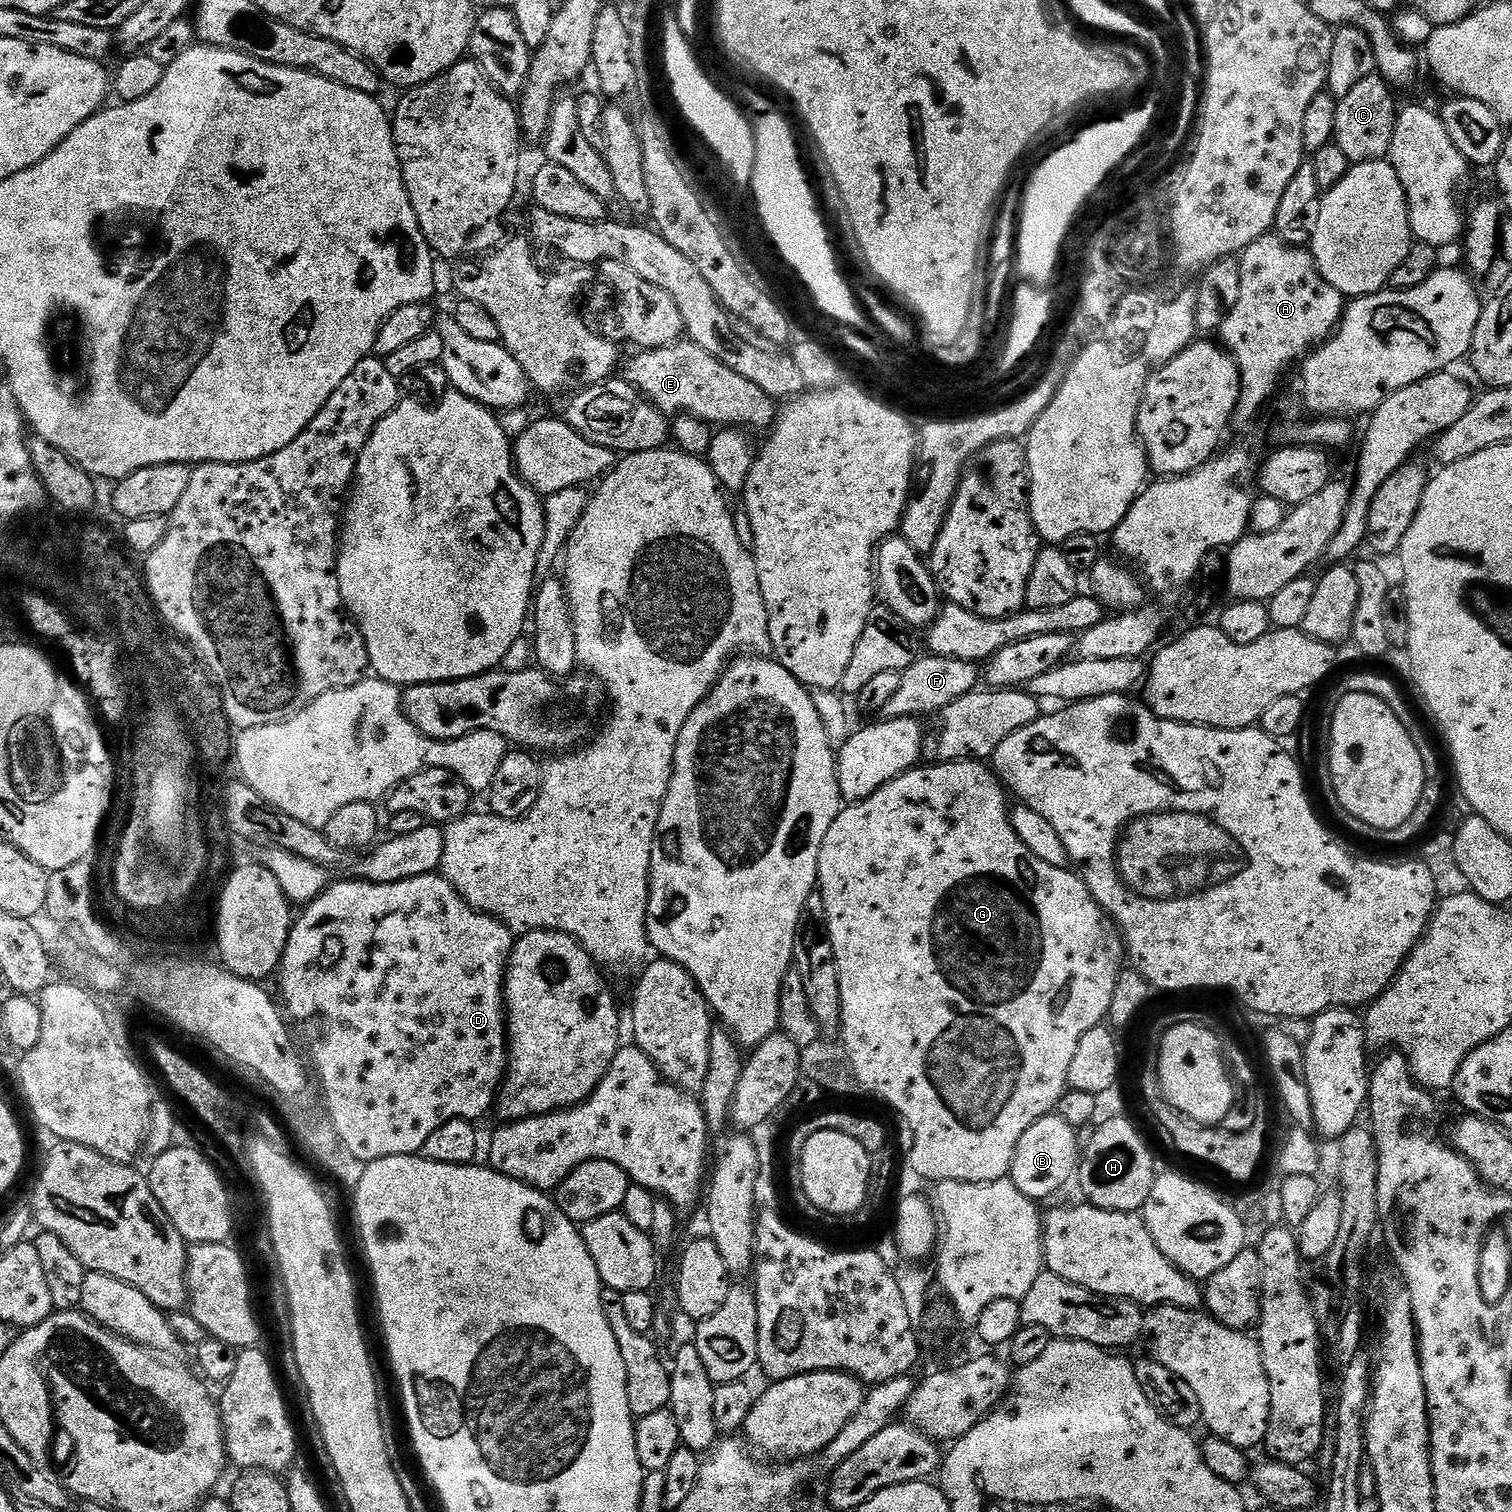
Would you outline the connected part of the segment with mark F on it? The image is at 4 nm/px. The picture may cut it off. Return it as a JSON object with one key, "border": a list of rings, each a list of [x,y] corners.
{"border":[[[931,654],[921,655],[905,672],[900,673],[902,683],[890,702],[886,702],[883,715],[888,718],[915,716],[925,718],[931,714],[939,714],[954,698],[962,698],[962,694],[977,691],[982,680],[982,672],[973,661],[958,658],[942,658]]]}

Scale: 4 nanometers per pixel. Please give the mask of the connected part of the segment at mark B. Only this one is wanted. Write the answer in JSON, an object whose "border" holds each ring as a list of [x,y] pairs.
{"border":[[[1055,1114],[1043,1116],[1041,1120],[1034,1122],[1034,1126],[1030,1126],[1030,1130],[1026,1130],[1026,1134],[1022,1134],[1022,1138],[1018,1142],[1018,1150],[1014,1150],[1010,1178],[1014,1182],[1014,1186],[1018,1190],[1022,1190],[1022,1194],[1026,1194],[1026,1198],[1043,1202],[1047,1196],[1054,1195],[1071,1176],[1073,1179],[1077,1175],[1081,1155],[1082,1145],[1078,1142],[1076,1129],[1070,1126],[1070,1122],[1062,1122],[1062,1118]]]}

